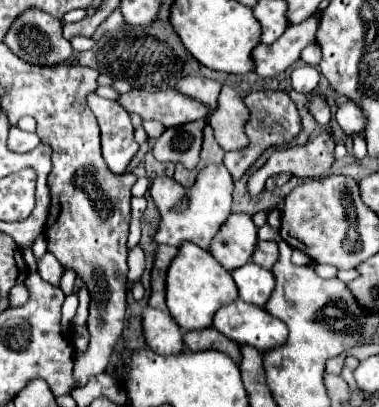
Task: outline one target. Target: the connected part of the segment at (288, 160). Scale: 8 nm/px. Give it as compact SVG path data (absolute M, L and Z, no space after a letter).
M320 133L316 139L310 139L306 145L286 147L274 151L266 165L258 169L250 181L248 191L258 195L264 189L264 183L274 173L294 173L296 177L320 177L334 163L334 137L330 133Z

